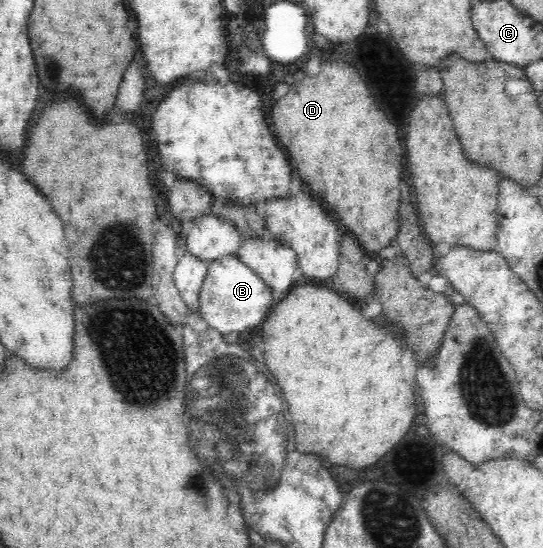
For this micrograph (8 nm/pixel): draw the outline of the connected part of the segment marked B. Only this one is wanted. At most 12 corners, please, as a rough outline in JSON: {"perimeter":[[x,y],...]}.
{"perimeter":[[237,255],[208,264],[199,314],[220,335],[258,326],[270,287]]}

